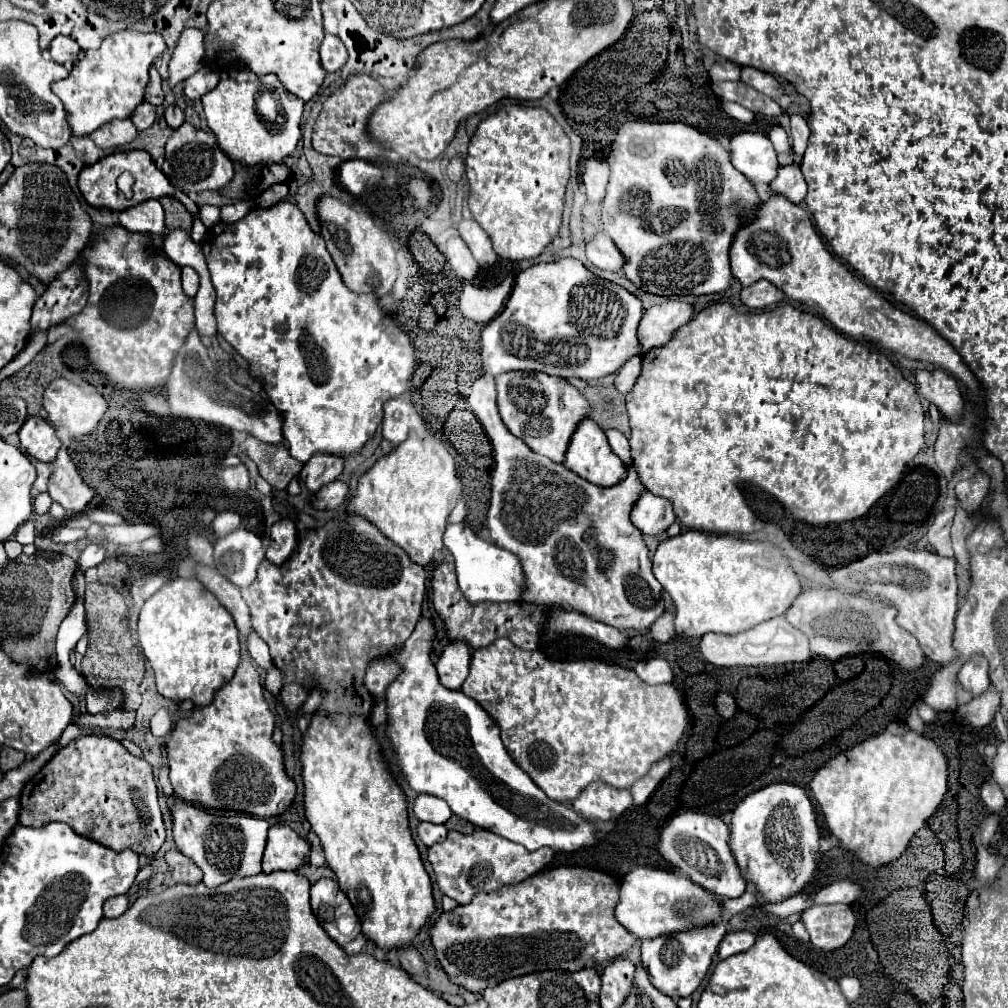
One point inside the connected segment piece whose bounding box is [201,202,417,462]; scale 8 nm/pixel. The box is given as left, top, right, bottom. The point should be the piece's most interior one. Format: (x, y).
(330, 359)

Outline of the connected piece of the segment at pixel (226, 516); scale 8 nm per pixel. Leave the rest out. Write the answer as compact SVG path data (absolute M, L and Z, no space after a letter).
M219 512L211 526L217 536L227 536L233 530L237 530L239 524L241 524L241 516L237 512Z

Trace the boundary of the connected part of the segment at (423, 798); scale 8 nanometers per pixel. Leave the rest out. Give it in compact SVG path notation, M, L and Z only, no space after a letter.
M419 794L415 798L413 812L421 822L433 822L433 824L443 824L451 816L451 808L447 806L447 802L441 798L433 798L431 794L429 796Z

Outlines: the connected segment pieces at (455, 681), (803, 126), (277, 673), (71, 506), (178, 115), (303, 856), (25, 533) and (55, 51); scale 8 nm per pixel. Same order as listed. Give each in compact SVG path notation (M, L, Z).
M451 642L437 660L439 680L445 688L459 690L465 678L469 676L471 648L465 642Z
M797 114L791 115L790 133L795 154L799 158L803 158L805 148L807 148L807 140L809 140L809 126L807 126L807 122L801 116L797 116Z
M277 666L267 672L267 676L265 676L265 686L267 686L269 692L279 694L279 690L281 690L281 686L283 686L283 672L281 672Z
M61 446L57 458L51 462L49 494L69 514L81 514L91 508L89 504L91 504L95 492L79 476L79 470L75 468L73 460L69 458L67 446Z
M169 106L163 116L165 116L165 120L167 120L167 124L171 128L179 128L185 122L185 114L183 114L183 110L179 106Z
M275 824L269 828L269 838L263 854L263 872L275 870L297 870L301 864L307 862L309 842L297 836L285 824Z
M27 520L25 524L21 524L21 526L19 526L19 532L15 532L15 538L17 538L21 544L33 544L33 540L35 540L33 522Z
M57 36L51 46L49 46L49 52L51 52L51 58L57 62L57 64L65 64L65 62L75 62L77 60L77 54L79 54L79 44L69 38L69 36Z

